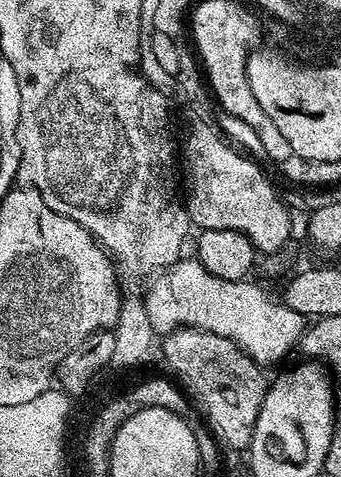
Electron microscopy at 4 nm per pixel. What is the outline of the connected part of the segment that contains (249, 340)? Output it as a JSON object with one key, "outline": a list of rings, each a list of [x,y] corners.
{"outline":[[[192,256],[181,257],[179,262],[167,267],[155,279],[156,283],[146,290],[146,305],[150,316],[150,324],[157,335],[167,336],[173,330],[205,330],[211,334],[217,334],[228,338],[238,348],[247,352],[254,361],[267,364],[267,362],[280,362],[291,350],[295,351],[300,345],[300,339],[306,333],[306,319],[303,314],[294,312],[283,301],[268,298],[268,294],[260,286],[255,286],[252,280],[235,282],[234,280],[222,280],[206,268]]]}

